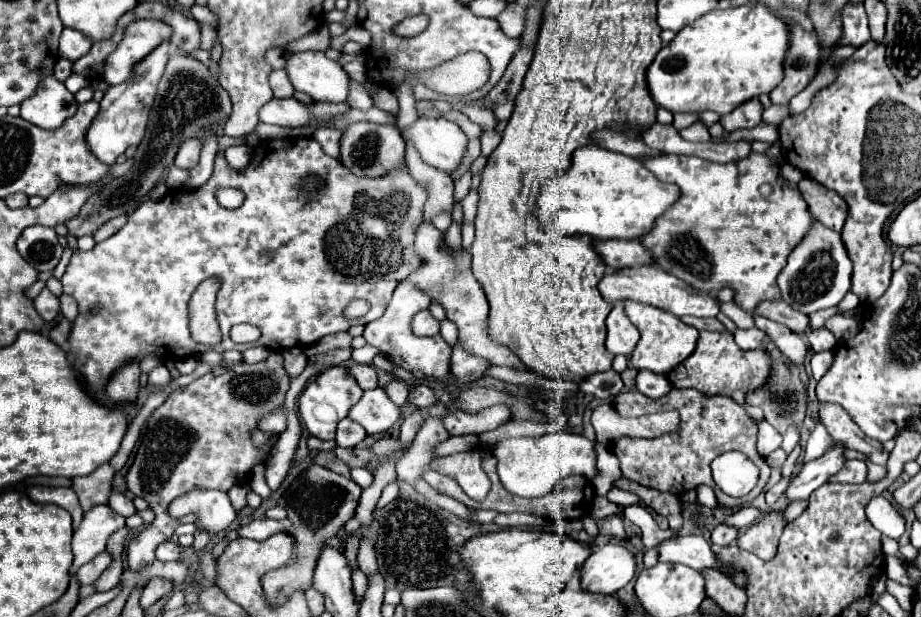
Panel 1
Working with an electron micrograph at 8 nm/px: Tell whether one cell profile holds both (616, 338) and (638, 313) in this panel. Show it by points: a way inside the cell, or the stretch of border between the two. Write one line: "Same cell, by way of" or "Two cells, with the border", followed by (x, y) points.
Two cells, with the border (623, 301), (625, 314), (640, 332), (640, 340), (637, 342), (633, 353), (628, 357)

